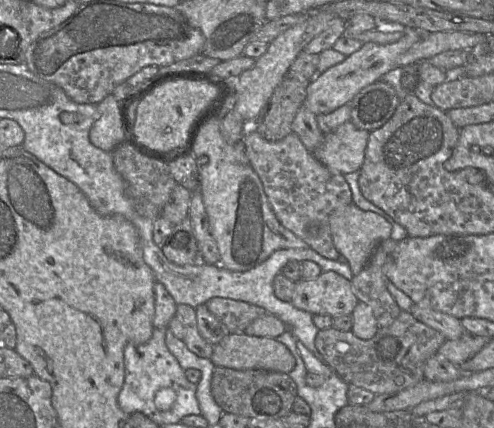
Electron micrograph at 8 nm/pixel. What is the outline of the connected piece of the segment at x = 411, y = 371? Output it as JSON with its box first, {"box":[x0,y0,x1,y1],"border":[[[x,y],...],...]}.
{"box":[315,310,445,395],"border":[[[402,310],[390,326],[378,329],[369,340],[356,337],[352,331],[330,327],[319,329],[315,345],[327,365],[349,386],[378,395],[403,390],[425,379],[427,360],[437,354],[445,340],[440,332],[417,320],[409,311]]]}

